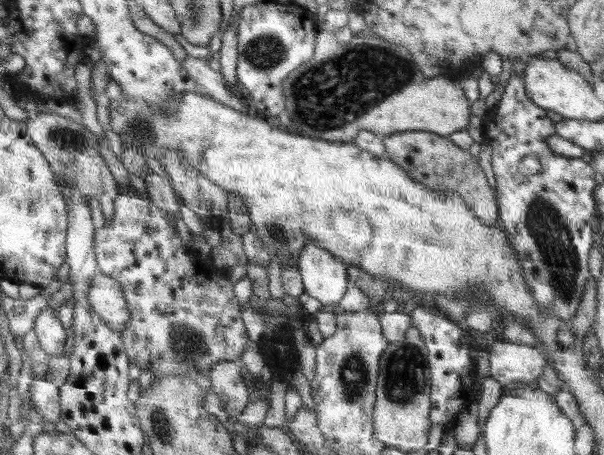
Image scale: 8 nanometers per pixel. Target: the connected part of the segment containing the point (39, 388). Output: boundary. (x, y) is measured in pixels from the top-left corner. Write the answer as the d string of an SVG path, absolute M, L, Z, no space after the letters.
M34 378L31 386L32 408L44 417L44 423L52 422L56 424L62 418L62 408L60 408L60 386L58 383L50 382L44 378Z

